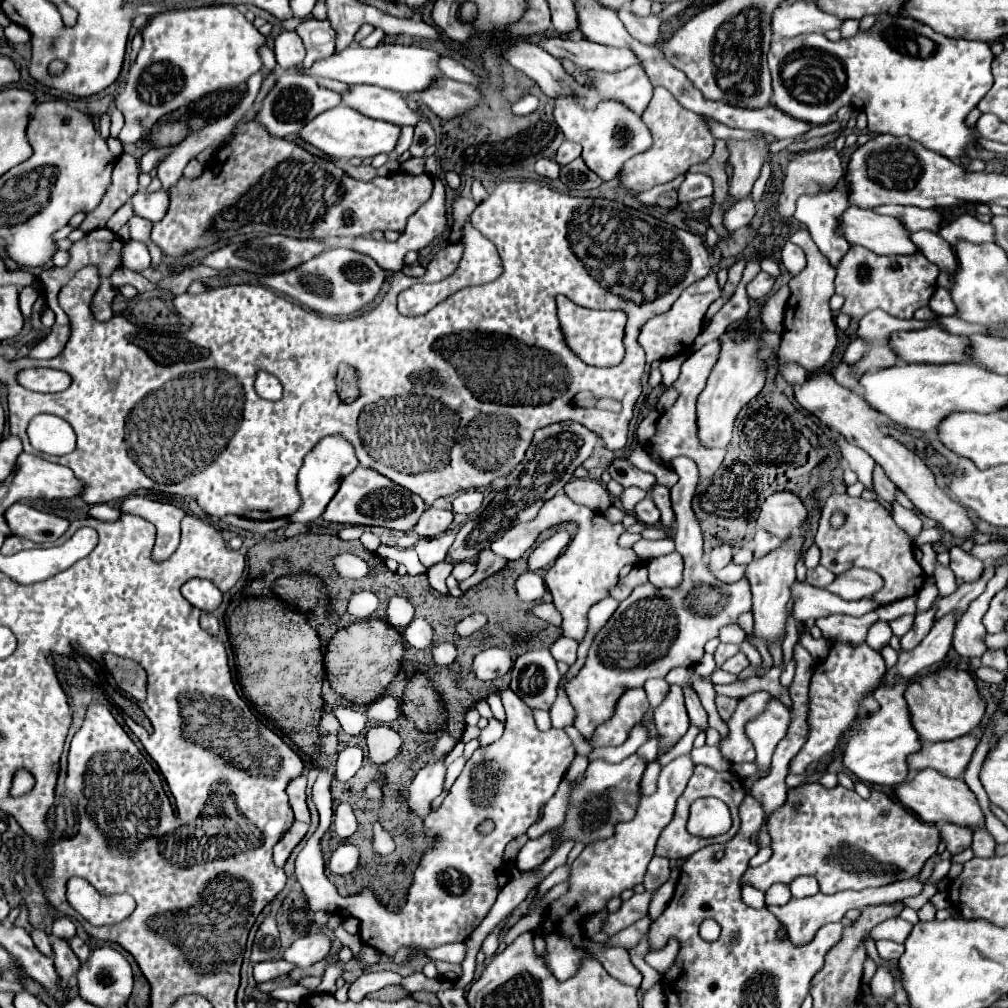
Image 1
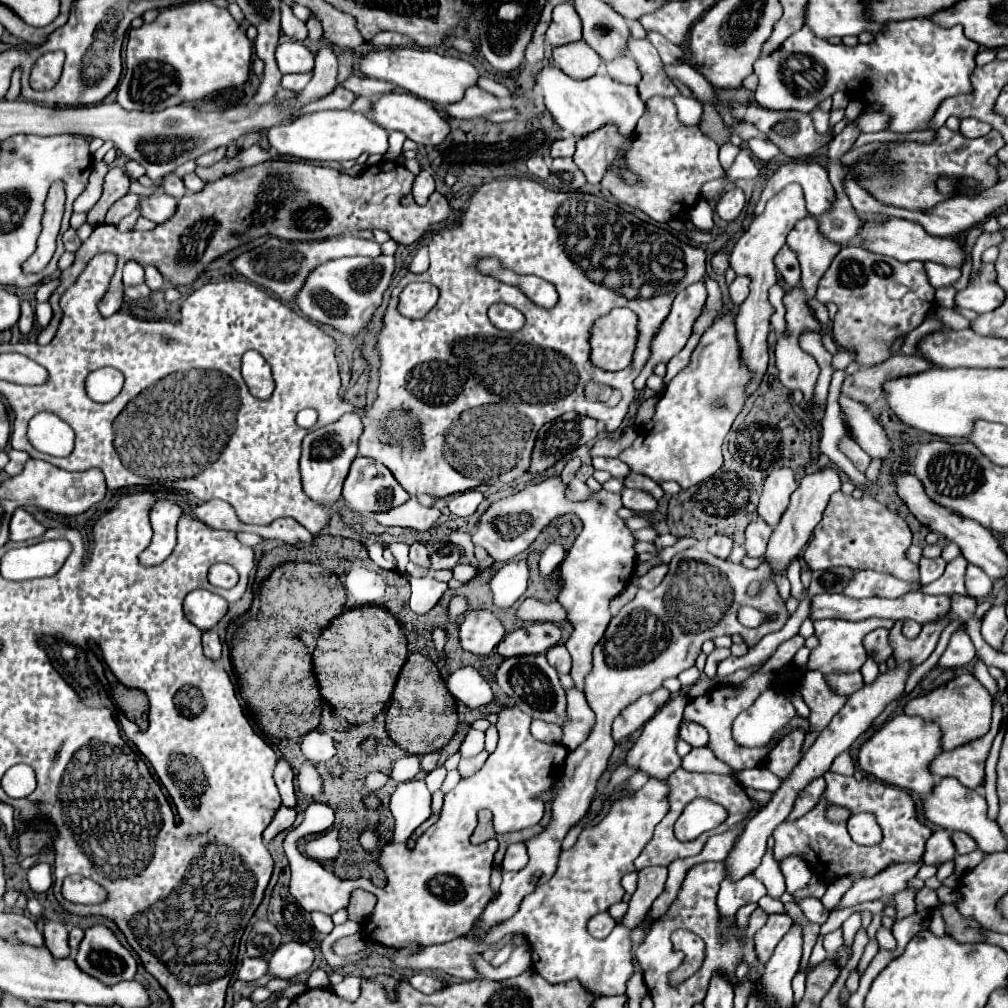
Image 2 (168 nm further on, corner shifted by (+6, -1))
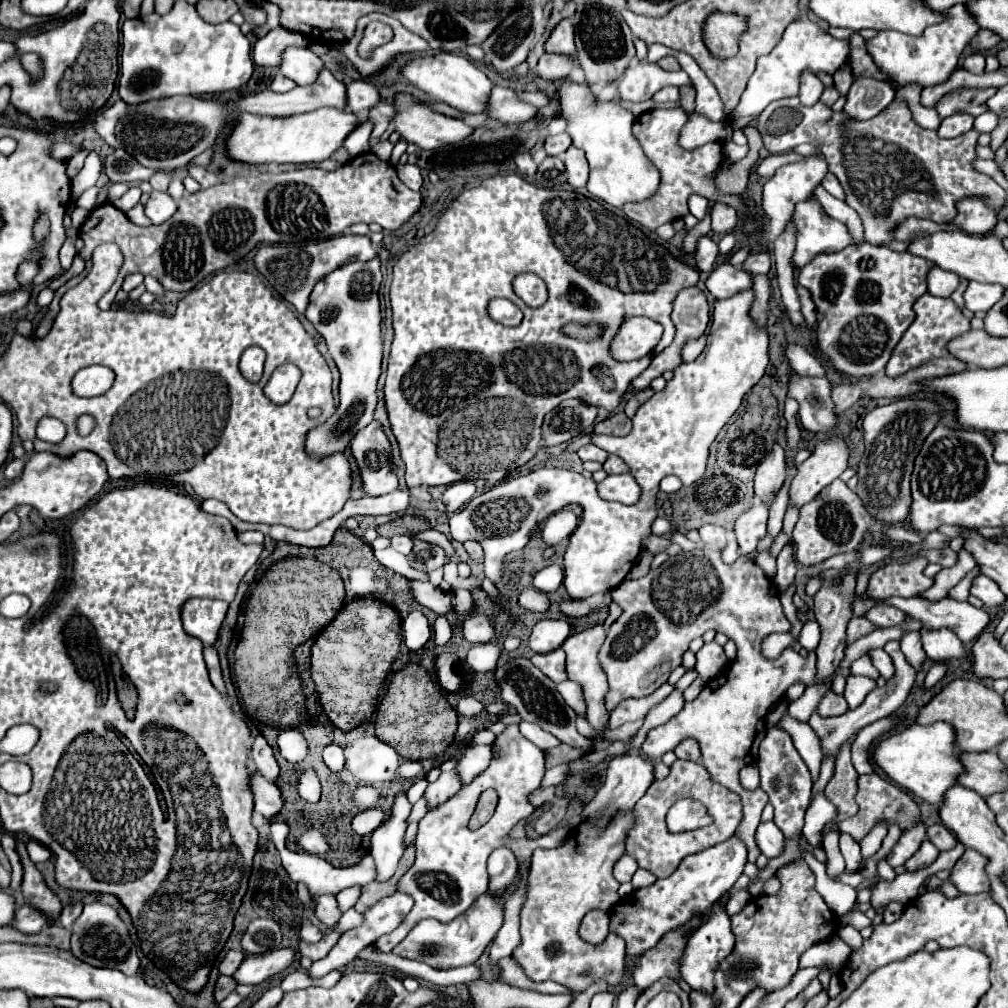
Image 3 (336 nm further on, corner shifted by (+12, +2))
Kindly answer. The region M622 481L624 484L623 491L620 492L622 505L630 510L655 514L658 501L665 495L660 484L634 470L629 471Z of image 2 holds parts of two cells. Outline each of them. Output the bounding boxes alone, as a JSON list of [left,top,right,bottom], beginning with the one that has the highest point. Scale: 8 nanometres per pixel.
[[623,470,665,501],[620,487,658,514]]

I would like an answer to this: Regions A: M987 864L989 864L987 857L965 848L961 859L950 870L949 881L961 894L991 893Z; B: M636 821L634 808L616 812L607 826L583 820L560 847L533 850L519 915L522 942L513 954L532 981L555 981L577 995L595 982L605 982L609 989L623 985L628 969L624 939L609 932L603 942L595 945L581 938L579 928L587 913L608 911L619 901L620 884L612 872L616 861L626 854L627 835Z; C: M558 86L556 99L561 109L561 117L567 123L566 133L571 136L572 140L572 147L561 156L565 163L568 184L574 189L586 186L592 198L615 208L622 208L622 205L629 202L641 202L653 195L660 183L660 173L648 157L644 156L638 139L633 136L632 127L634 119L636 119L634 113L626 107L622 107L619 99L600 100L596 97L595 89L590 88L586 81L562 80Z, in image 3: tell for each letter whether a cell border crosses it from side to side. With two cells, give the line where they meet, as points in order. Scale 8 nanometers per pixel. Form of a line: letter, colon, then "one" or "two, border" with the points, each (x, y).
A: one
B: one
C: two, border (572, 146), (574, 145), (579, 148), (587, 161), (589, 174), (586, 186)

